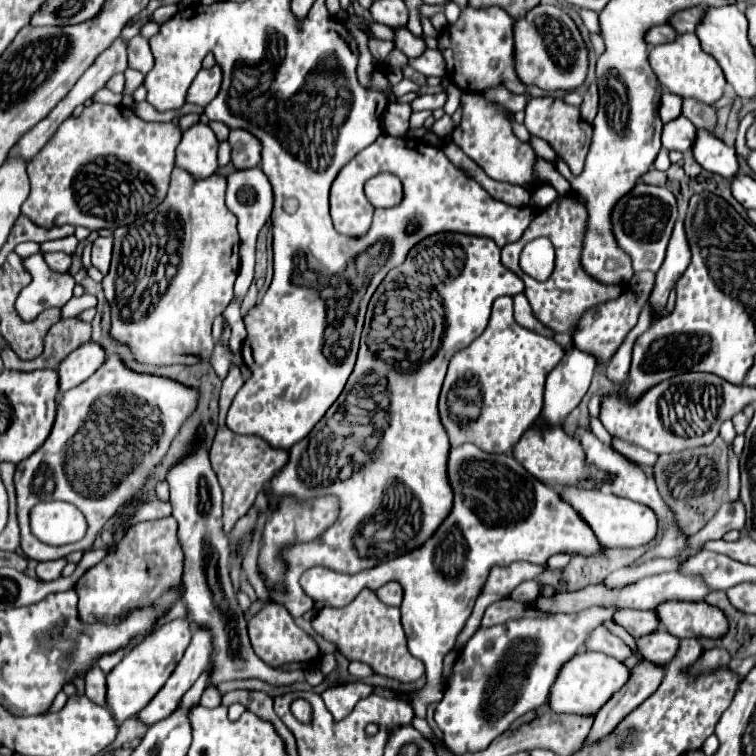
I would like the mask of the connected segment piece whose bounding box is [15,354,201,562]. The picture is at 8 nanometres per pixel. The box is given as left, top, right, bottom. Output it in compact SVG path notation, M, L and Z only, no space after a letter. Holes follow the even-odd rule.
M111 354L105 360L105 364L81 386L75 386L69 392L65 392L57 406L57 420L51 430L51 436L35 454L31 454L27 460L17 464L15 488L17 488L17 514L21 526L21 550L29 558L39 562L63 558L73 550L91 550L103 524L137 492L141 492L151 472L163 462L179 428L195 412L199 396L201 392L197 388L185 386L173 378L141 374L127 368L117 354ZM45 500L65 500L79 506L79 510L87 516L89 522L87 536L69 546L49 546L37 540L29 526L29 512L37 502L45 502Z

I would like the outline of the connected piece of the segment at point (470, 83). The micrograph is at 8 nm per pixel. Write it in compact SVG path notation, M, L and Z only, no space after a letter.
M467 8L459 20L447 26L439 36L439 50L447 64L447 74L461 90L479 94L489 86L505 84L511 92L523 94L523 84L515 72L513 60L513 24L515 20L503 8L475 10Z

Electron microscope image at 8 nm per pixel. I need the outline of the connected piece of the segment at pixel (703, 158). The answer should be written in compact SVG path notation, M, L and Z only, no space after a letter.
M697 130L697 138L693 144L695 160L709 172L717 172L719 176L733 178L739 172L739 162L735 156L735 148L721 142L707 130Z

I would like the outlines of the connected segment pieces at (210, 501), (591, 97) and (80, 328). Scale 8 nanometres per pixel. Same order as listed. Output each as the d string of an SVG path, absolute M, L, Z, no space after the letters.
M201 446L193 456L187 456L175 468L169 470L167 482L171 488L171 506L173 516L179 522L179 544L185 554L183 564L183 602L189 608L191 620L199 626L209 626L213 632L213 674L211 684L233 678L263 678L271 684L291 684L305 680L303 672L279 672L269 668L261 658L255 656L249 638L247 622L243 610L237 606L235 590L229 580L229 538L223 532L221 520L221 486L209 464L209 456Z
M593 82L583 98L583 104L581 104L581 116L583 120L587 122L593 122L595 114L597 114L597 102L599 102L599 94L597 94L597 84Z
M69 318L51 326L49 340L45 342L45 350L41 356L25 362L11 348L5 348L5 352L1 352L1 358L7 370L19 370L19 372L33 372L39 368L57 370L59 364L65 360L65 356L69 356L75 348L79 348L89 340L91 340L91 324L79 322L77 318Z

